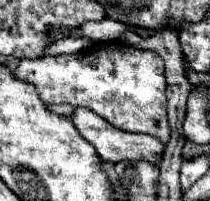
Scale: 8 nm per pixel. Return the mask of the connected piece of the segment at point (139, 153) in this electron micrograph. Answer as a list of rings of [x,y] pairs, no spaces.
[[[75,108],[75,114],[71,116],[71,122],[75,124],[75,128],[79,130],[79,134],[91,142],[99,154],[101,160],[105,162],[137,162],[137,160],[145,160],[151,164],[159,164],[165,152],[165,144],[159,142],[153,136],[147,134],[131,134],[131,132],[123,132],[123,130],[115,130],[109,122],[103,122],[97,114],[91,114],[91,110],[87,108]]]

